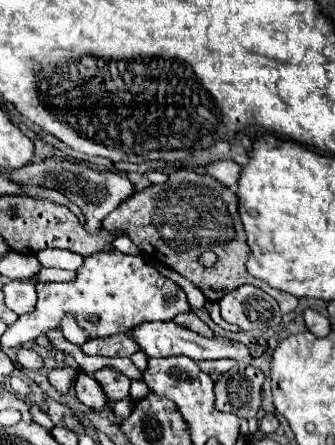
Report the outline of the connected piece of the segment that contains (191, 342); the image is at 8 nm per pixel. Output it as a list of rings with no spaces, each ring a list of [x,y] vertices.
[[[145,322],[133,330],[127,332],[141,348],[141,352],[145,352],[149,358],[161,358],[161,356],[189,356],[195,362],[201,360],[219,360],[219,358],[233,358],[239,360],[243,364],[251,364],[251,354],[247,350],[245,344],[235,342],[235,340],[225,340],[225,338],[205,338],[185,326],[179,326],[175,322]]]

